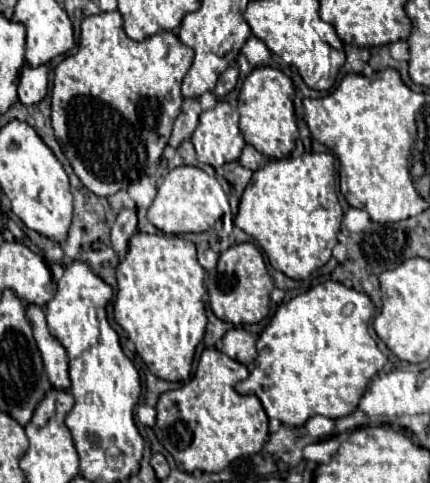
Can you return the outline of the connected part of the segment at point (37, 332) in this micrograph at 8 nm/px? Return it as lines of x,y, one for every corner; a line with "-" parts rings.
26,305
26,317
34,329
34,339
38,343
38,349
42,353
44,359
44,369
50,377
50,383
54,387
64,387
66,391
70,391
70,383
68,383
68,355
64,345
50,333
46,317
44,317
44,309
40,305

